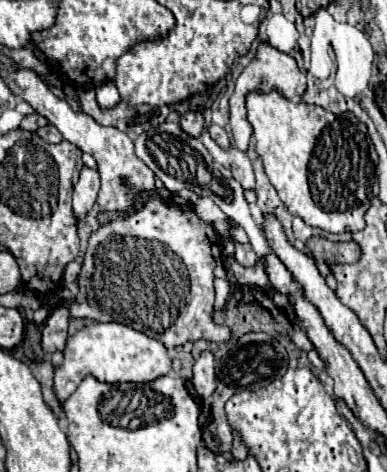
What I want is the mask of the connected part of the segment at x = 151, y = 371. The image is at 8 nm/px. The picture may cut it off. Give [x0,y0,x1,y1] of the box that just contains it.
[54,323,170,403]

